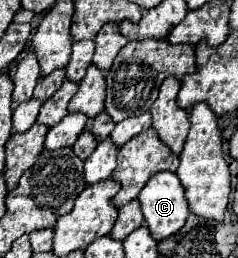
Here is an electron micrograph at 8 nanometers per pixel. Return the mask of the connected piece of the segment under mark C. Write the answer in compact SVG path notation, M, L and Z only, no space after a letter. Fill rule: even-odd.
M175 172L155 174L137 200L141 204L145 226L157 242L175 234L189 216L185 190Z

